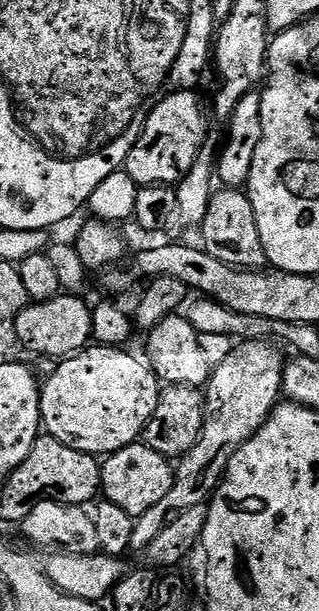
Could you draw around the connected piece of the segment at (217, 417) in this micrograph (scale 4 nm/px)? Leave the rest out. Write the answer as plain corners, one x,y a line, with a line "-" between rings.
242,340
221,362
212,366
209,383
204,386
205,395
205,422
203,423
203,431
201,438
195,443
195,447
191,447
191,451
185,454
176,462
175,472
173,475
173,486
171,491
167,491
167,496
160,503
155,503
155,507
151,507
151,511
147,511
143,516
136,518
133,522
133,534
131,535
131,550
144,551
155,539
155,535
159,535
159,531
163,531
163,527
169,524
171,518
180,513
183,509
190,509
196,505
204,505
212,498
213,492
221,483
222,477
225,475
225,469
229,465
229,458
235,455
235,451
239,451
239,447
243,443
247,443
259,431
259,427
263,427
263,423
277,408
283,397
283,374
287,364
286,358
281,358
281,353
276,344
270,343
268,340

